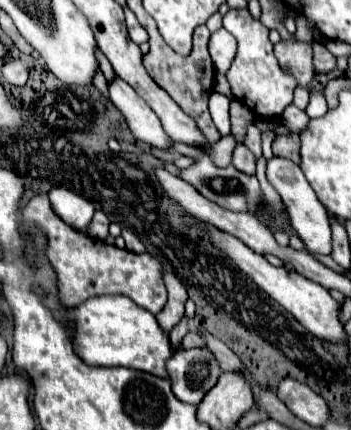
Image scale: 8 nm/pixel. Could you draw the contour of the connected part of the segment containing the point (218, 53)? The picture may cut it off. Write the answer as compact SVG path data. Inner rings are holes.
M217 30L211 34L211 40L209 40L209 52L211 52L211 58L213 58L213 64L217 66L219 74L225 74L233 60L233 54L235 54L235 38L225 30ZM221 66L221 68L219 68Z

